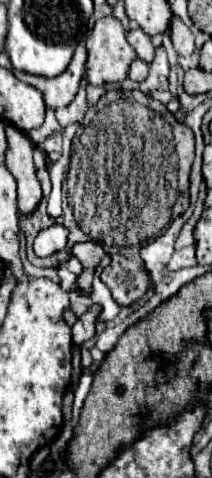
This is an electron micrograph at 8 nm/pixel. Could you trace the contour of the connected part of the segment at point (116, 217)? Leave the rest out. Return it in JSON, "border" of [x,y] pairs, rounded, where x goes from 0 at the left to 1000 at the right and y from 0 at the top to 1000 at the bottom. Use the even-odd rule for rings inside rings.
{"border":[[[538,207],[538,215],[500,215],[500,224],[481,224],[481,232],[462,232],[462,241],[443,241],[443,249],[368,274],[368,282],[340,295],[340,337],[321,358],[321,425],[349,454],[340,446],[302,446],[255,462],[226,454],[217,412],[236,408],[236,370],[217,354],[179,358],[208,416],[189,421],[160,450],[94,450],[94,479],[123,492],[123,529],[142,550],[170,559],[264,559],[302,542],[321,542],[330,517],[358,504],[387,504],[387,483],[425,492],[443,508],[481,513],[491,525],[500,517],[519,517],[519,508],[538,508],[547,517],[509,521],[509,529],[528,533],[528,550],[491,563],[481,588],[519,600],[538,626],[566,638],[632,634],[698,600],[698,571],[679,563],[679,550],[670,542],[651,542],[651,533],[623,533],[623,517],[594,517],[594,508],[632,508],[632,517],[670,521],[689,508],[708,508],[783,483],[783,475],[811,462],[811,429],[840,412],[840,395],[858,404],[892,395],[896,349],[915,337],[906,270],[830,253],[830,245],[802,232],[764,228],[764,215],[708,207],[708,224],[679,224],[623,207]],[[708,224],[755,224],[783,253],[811,262],[830,316],[821,295],[802,291],[802,266],[783,257],[745,257],[745,245],[726,232],[708,232]],[[245,467],[292,467],[330,483],[330,496],[311,521],[189,542],[160,533],[151,508],[160,496]],[[368,475],[387,483],[349,492],[340,479]],[[575,600],[594,600],[594,609],[575,609]]]}

